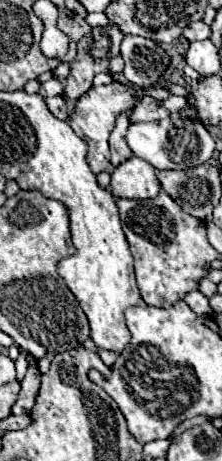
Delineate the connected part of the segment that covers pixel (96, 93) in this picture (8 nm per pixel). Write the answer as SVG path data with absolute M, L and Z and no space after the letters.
M113 81L111 85L91 87L85 95L81 95L77 99L75 111L69 117L69 125L89 145L89 149L87 149L87 161L89 161L93 173L111 169L111 163L109 163L109 157L111 157L111 153L109 153L109 133L115 127L115 119L123 111L131 111L137 103L139 103L137 87L131 85L131 83L127 83L127 81Z

